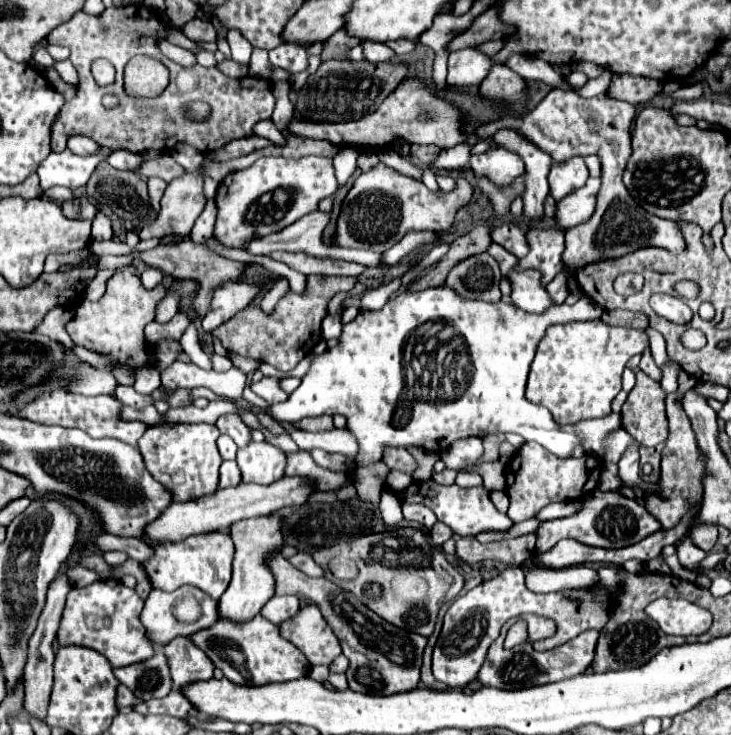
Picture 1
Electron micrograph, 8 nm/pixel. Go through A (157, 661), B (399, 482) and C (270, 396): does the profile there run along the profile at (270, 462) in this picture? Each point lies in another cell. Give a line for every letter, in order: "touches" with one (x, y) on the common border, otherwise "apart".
A: apart
B: apart
C: apart

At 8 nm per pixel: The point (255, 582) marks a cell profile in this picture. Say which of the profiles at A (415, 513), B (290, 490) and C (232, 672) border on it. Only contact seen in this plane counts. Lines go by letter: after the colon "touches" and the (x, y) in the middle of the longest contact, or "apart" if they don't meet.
A: apart
B: touches (256, 516)
C: touches (239, 621)

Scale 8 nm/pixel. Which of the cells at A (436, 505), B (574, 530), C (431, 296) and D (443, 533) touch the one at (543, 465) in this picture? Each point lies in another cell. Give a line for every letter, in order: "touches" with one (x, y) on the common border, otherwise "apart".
A: touches (510, 518)
B: touches (585, 493)
C: touches (548, 451)
D: apart

